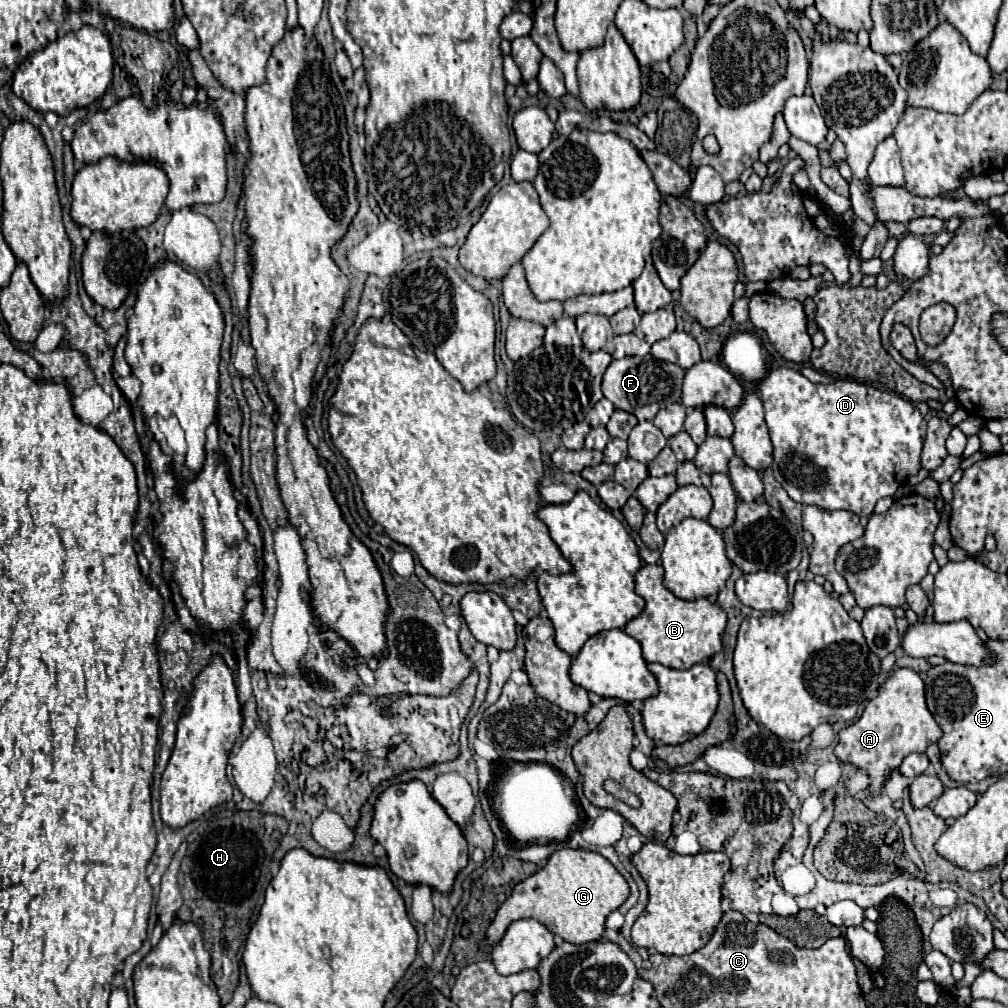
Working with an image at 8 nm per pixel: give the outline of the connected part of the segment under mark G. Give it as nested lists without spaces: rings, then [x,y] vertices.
[[[561,848],[551,854],[547,864],[539,872],[513,888],[511,898],[507,898],[497,910],[497,916],[487,930],[487,940],[483,942],[483,948],[499,942],[507,928],[523,918],[539,920],[557,938],[571,944],[599,942],[605,932],[607,916],[617,910],[629,898],[629,894],[631,892],[627,880],[607,858],[589,850]]]

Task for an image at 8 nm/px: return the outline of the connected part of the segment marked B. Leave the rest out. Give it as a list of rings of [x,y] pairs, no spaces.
[[[645,564],[637,572],[637,576],[635,576],[635,592],[645,600],[645,610],[643,610],[641,616],[637,616],[635,620],[631,620],[625,626],[625,632],[641,644],[643,658],[647,662],[659,662],[659,664],[675,668],[675,670],[685,670],[685,668],[691,668],[691,666],[701,664],[705,660],[711,660],[717,652],[721,652],[723,634],[725,634],[725,628],[727,628],[727,614],[719,604],[713,604],[707,598],[699,598],[699,600],[693,600],[693,602],[677,598],[673,592],[669,592],[663,586],[663,572],[665,572],[663,566],[657,566],[657,564],[655,566]]]

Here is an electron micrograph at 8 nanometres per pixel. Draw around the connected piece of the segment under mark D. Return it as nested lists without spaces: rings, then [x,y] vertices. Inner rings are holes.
[[[793,368],[767,372],[757,388],[775,446],[771,470],[775,480],[795,502],[815,504],[823,510],[847,510],[857,516],[871,516],[877,500],[893,496],[909,476],[919,472],[927,422],[921,412],[899,394],[843,378],[831,384],[813,384]]]

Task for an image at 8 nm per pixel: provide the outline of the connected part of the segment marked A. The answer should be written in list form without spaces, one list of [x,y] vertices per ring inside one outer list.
[[[899,668],[881,684],[877,698],[873,698],[861,718],[839,732],[839,744],[835,754],[861,770],[869,772],[869,792],[877,794],[883,786],[883,776],[899,768],[905,756],[911,752],[925,752],[929,744],[937,742],[941,736],[939,726],[935,724],[931,712],[925,704],[925,684],[919,674],[911,668]]]

